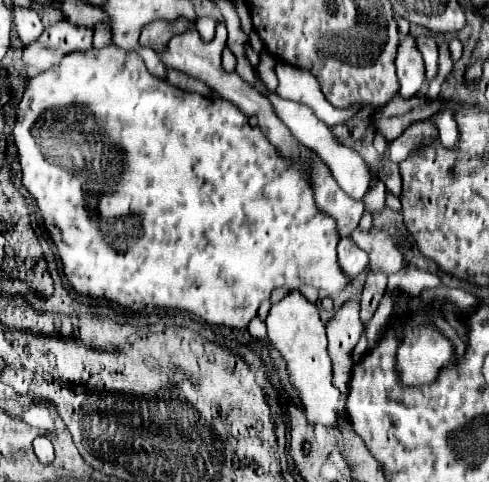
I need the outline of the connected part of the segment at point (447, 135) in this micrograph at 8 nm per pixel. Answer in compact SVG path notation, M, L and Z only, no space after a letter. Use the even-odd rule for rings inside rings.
M443 110L439 116L433 118L435 126L439 128L439 142L445 148L455 150L459 144L459 130L457 130L457 122L453 118L453 114L449 110Z

